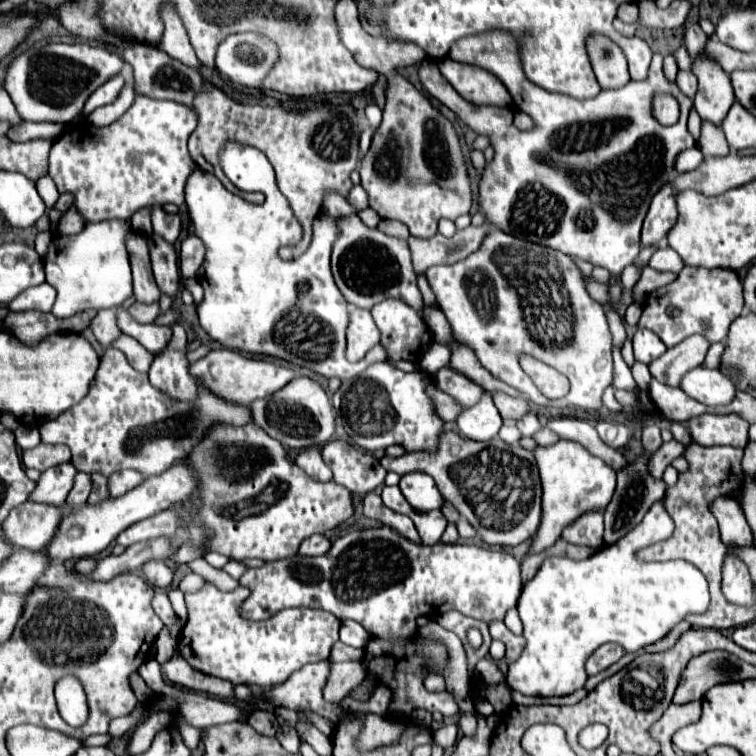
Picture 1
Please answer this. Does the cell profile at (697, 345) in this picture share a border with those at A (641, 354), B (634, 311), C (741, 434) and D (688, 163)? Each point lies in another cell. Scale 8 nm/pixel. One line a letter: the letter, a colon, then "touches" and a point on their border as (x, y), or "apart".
A: touches (657, 357)
B: apart
C: apart
D: apart

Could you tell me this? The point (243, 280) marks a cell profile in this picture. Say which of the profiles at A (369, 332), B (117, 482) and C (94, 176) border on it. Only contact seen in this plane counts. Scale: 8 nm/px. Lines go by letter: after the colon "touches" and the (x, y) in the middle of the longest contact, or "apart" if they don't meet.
A: touches (346, 336)
B: apart
C: touches (185, 184)

